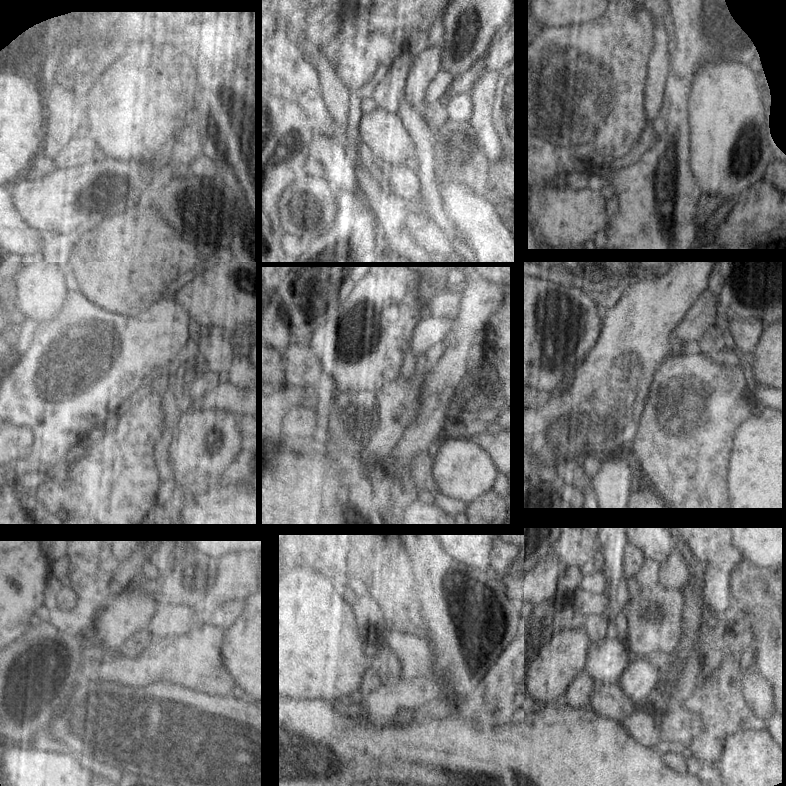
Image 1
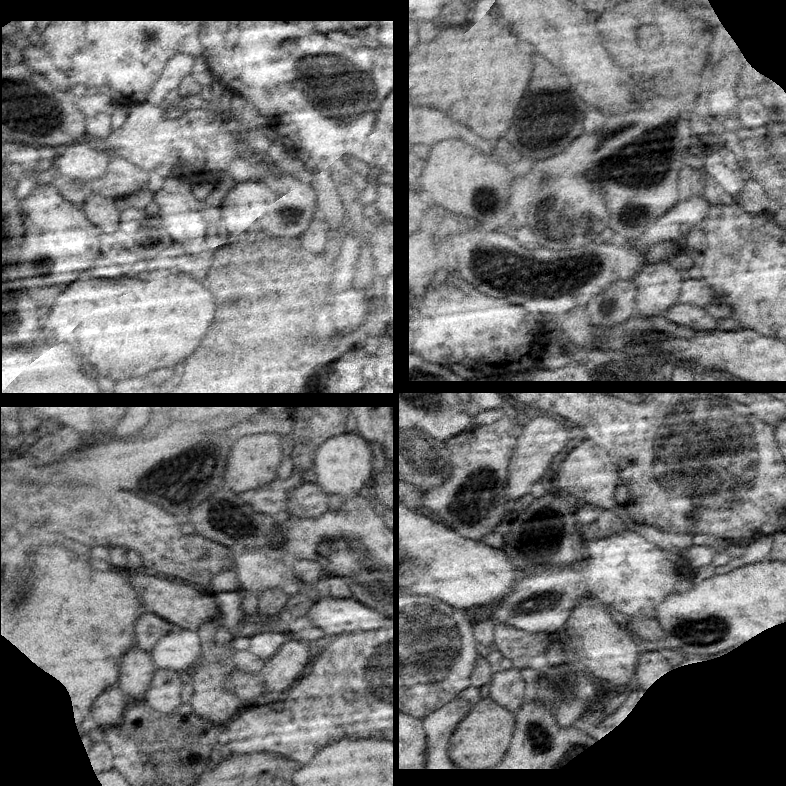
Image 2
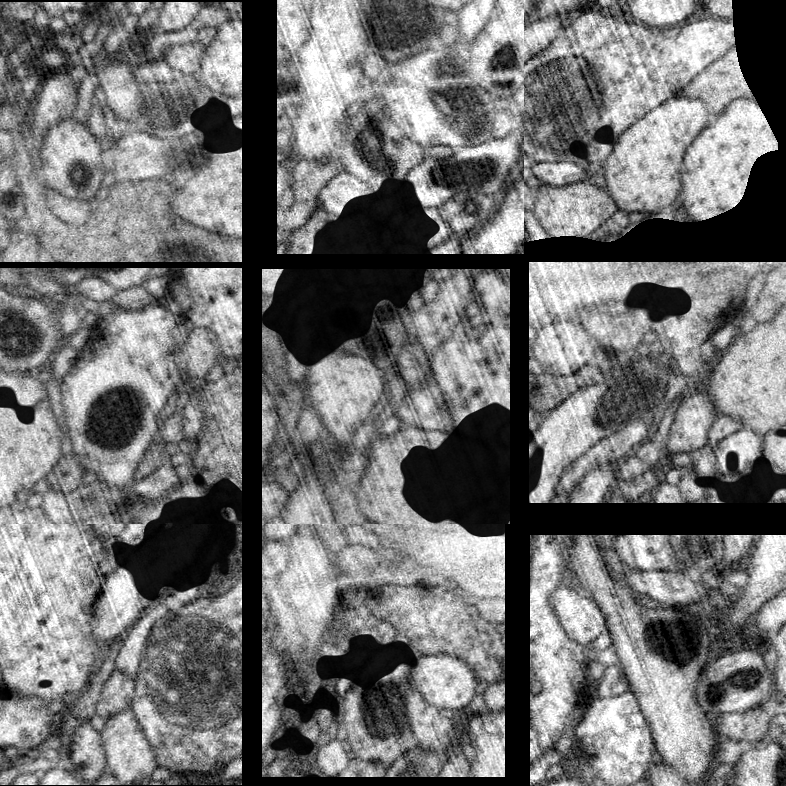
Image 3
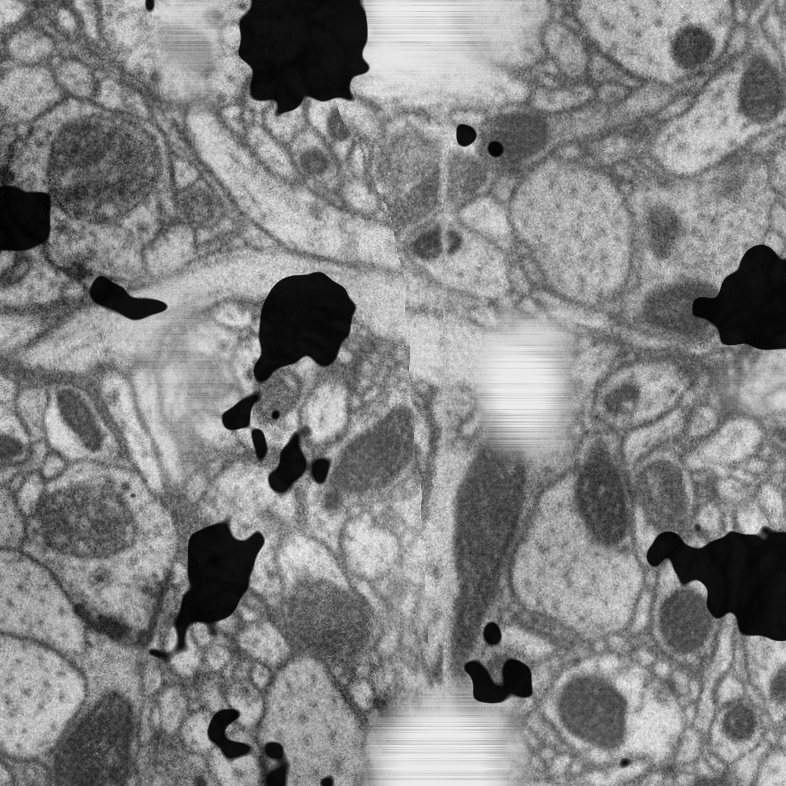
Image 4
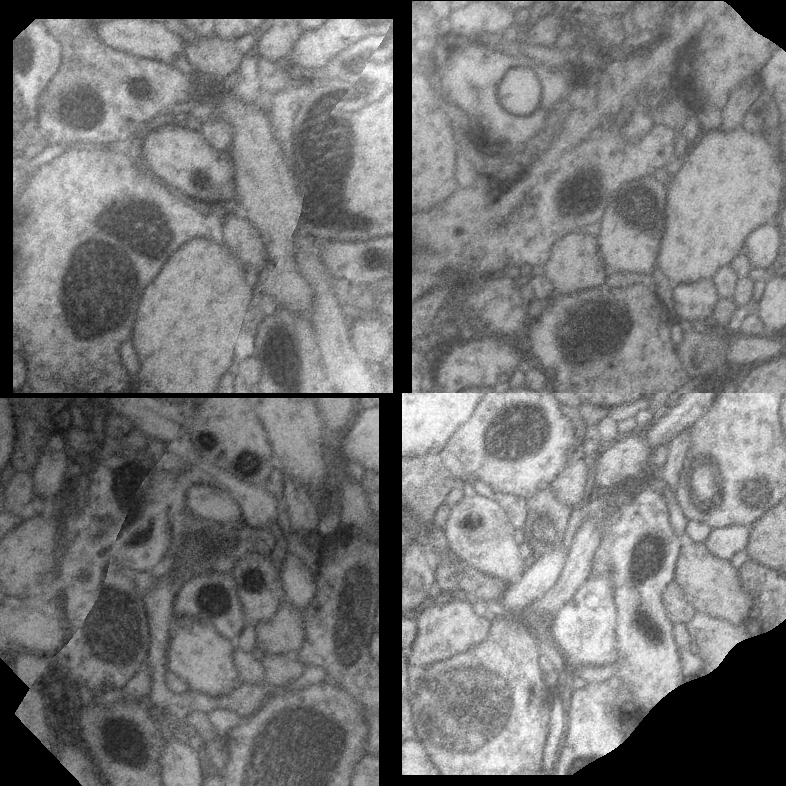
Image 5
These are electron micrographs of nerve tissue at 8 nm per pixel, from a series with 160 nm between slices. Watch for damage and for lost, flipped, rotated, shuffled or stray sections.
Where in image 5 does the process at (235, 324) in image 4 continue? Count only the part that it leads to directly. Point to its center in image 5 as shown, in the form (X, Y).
(479, 529)

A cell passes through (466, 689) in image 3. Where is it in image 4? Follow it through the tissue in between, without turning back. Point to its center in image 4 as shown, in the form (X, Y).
(324, 415)

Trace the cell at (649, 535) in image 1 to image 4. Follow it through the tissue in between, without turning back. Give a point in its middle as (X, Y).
(185, 659)

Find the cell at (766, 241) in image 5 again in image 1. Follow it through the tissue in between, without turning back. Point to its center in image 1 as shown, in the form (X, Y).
(609, 657)

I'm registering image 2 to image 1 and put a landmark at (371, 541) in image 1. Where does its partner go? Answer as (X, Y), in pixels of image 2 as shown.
(238, 367)

